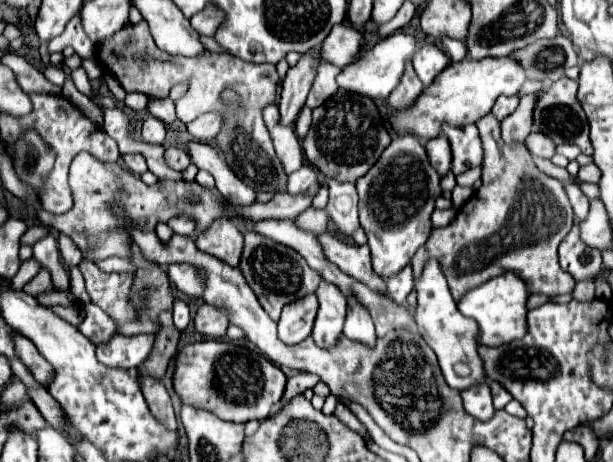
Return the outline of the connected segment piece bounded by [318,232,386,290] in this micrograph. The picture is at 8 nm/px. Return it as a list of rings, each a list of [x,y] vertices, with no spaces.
[[[324,232],[318,236],[320,246],[324,250],[324,256],[334,262],[342,272],[348,272],[348,276],[356,280],[364,280],[364,284],[372,284],[376,290],[384,290],[386,282],[374,276],[372,262],[370,262],[370,250],[368,246],[354,246],[338,240],[334,234]]]

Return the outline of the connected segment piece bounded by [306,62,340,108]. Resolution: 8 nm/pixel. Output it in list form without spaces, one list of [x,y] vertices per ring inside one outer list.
[[[328,62],[318,64],[316,78],[312,82],[312,88],[310,88],[310,94],[306,100],[306,104],[310,108],[316,108],[316,104],[324,102],[328,96],[332,96],[332,92],[336,92],[336,88],[338,88],[336,76],[338,74],[340,74],[340,68],[336,68],[334,64],[328,64]]]

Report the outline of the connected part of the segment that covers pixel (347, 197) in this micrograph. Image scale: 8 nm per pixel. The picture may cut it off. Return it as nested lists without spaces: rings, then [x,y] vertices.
[[[324,176],[324,184],[330,188],[330,202],[326,212],[330,220],[340,228],[342,234],[350,236],[358,224],[358,192],[352,182],[340,182],[336,178]]]

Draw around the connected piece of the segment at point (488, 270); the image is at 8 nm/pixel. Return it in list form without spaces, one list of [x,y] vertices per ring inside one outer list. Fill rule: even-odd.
[[[486,114],[476,122],[482,138],[484,148],[484,160],[482,160],[482,186],[476,190],[475,200],[469,200],[458,210],[456,220],[448,224],[448,228],[434,228],[426,244],[414,254],[412,266],[414,272],[420,272],[420,264],[424,260],[436,258],[440,260],[440,266],[444,270],[444,276],[448,280],[450,292],[454,300],[460,300],[468,288],[476,288],[484,284],[486,280],[500,276],[502,272],[514,272],[518,278],[524,280],[530,294],[546,294],[546,296],[558,296],[568,294],[574,290],[576,280],[564,272],[558,264],[558,244],[572,228],[572,206],[568,202],[568,196],[562,188],[562,184],[550,176],[544,176],[534,164],[532,154],[524,148],[524,144],[504,144],[500,138],[500,122]]]

